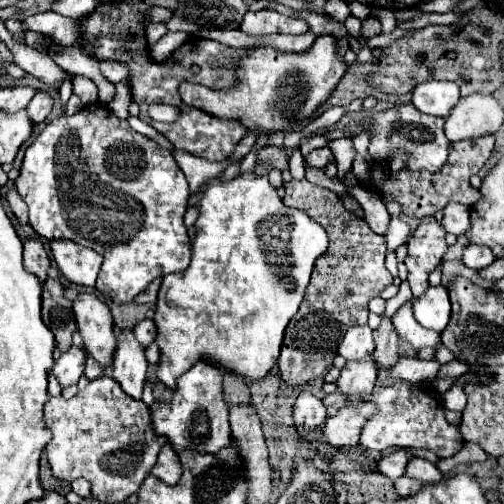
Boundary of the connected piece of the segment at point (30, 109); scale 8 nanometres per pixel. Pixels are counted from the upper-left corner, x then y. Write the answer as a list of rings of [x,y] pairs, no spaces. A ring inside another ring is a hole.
[[[35,93],[35,97],[29,101],[27,105],[27,115],[31,119],[31,123],[43,123],[47,119],[47,115],[51,113],[51,107],[53,107],[53,99],[49,97],[49,93]]]

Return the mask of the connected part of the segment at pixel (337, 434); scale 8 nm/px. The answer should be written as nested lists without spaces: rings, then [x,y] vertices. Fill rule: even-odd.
[[[363,403],[359,409],[343,407],[335,417],[329,417],[323,425],[323,439],[335,447],[351,447],[357,445],[361,429],[367,419],[377,411],[373,403]]]

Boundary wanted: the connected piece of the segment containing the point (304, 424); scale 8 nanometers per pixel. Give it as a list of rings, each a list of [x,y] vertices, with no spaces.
[[[301,393],[293,407],[293,419],[295,419],[301,439],[311,441],[307,435],[323,425],[323,421],[327,419],[327,411],[321,399],[313,397],[311,393]]]

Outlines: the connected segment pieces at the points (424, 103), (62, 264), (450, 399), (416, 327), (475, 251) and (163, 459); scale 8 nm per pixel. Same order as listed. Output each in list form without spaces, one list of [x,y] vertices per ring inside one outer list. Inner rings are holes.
[[[427,81],[427,83],[421,83],[413,89],[413,101],[411,103],[421,113],[445,119],[445,117],[449,117],[449,111],[457,105],[457,101],[459,101],[459,87],[453,81]]]
[[[51,241],[51,253],[57,261],[59,271],[69,283],[81,287],[93,287],[101,269],[101,255],[81,247],[73,241]]]
[[[453,385],[445,395],[443,395],[443,407],[451,411],[463,411],[465,409],[465,391],[459,385]]]
[[[405,303],[393,317],[393,327],[397,331],[397,335],[407,341],[413,349],[421,349],[421,347],[435,347],[437,343],[441,343],[441,337],[437,331],[425,329],[421,327],[415,317],[413,317],[413,309],[411,303]]]
[[[467,245],[465,251],[463,251],[463,257],[461,257],[463,265],[467,265],[469,269],[483,269],[483,267],[489,267],[495,257],[493,253],[489,251],[489,247],[479,247],[479,245]]]
[[[171,443],[163,445],[163,449],[157,457],[157,463],[151,469],[151,475],[161,479],[167,485],[175,485],[181,479],[181,463],[179,463],[179,457]]]

